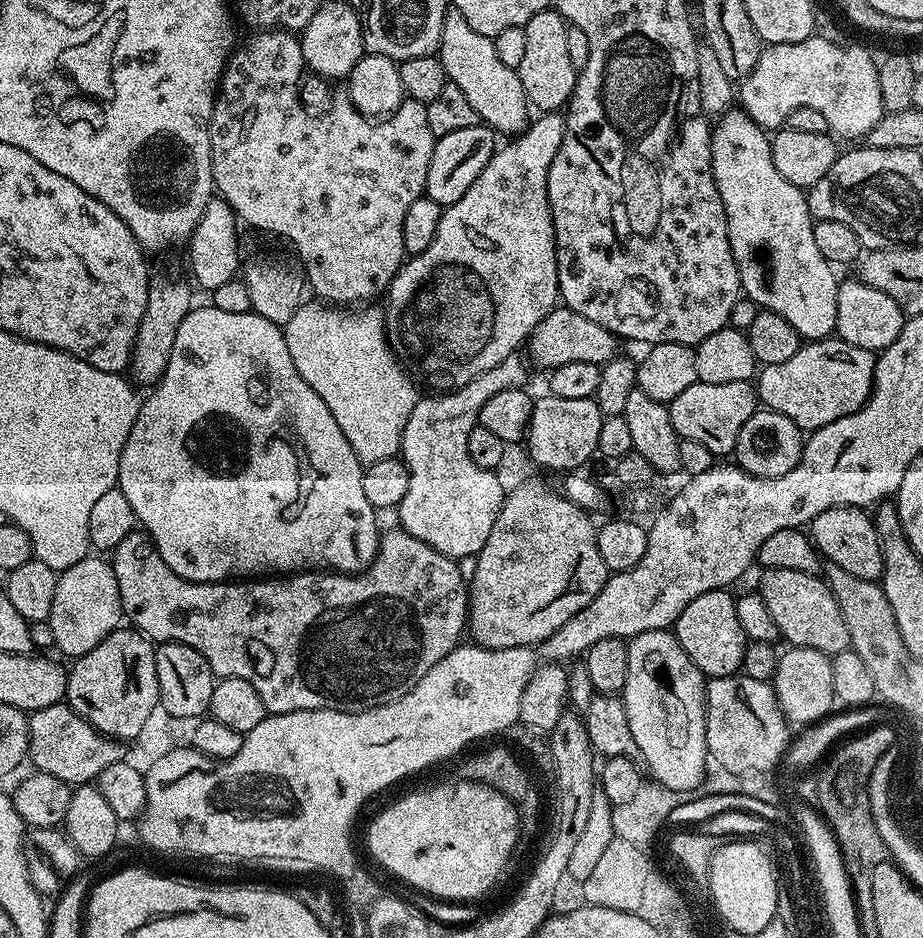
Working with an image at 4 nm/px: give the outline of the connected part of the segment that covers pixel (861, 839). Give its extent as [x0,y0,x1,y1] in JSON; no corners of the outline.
[818,724,898,880]

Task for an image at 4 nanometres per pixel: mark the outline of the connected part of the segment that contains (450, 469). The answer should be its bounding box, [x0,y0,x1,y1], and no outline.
[398,355,529,562]

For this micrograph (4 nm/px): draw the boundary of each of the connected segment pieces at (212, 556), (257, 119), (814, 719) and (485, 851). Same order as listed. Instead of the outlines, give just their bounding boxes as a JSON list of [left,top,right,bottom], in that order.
[[116,306,382,584],[210,30,436,306],[770,646,837,726],[368,779,522,902]]

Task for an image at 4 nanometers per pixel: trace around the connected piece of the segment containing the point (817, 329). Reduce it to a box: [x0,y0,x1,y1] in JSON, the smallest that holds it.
[711,110,838,342]

